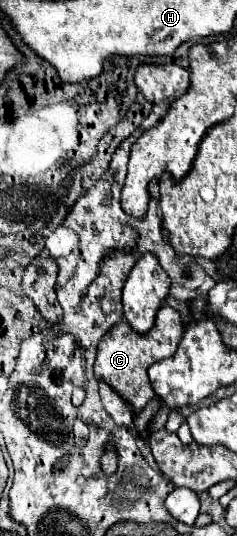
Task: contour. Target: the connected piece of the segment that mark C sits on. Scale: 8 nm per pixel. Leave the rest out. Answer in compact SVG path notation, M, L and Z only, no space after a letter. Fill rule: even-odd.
M162 306L156 316L156 324L150 332L138 334L132 330L128 322L114 324L108 334L98 344L98 358L96 358L96 378L106 380L136 412L140 412L154 396L154 390L148 382L148 366L152 362L158 362L160 358L172 356L184 336L184 322L180 318L180 312L176 312L172 306Z

